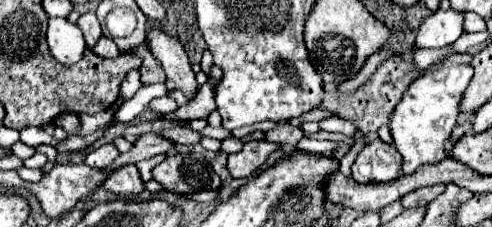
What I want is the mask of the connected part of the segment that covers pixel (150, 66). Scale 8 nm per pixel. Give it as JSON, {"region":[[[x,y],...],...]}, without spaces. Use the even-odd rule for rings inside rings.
{"region":[[[144,43],[138,47],[138,55],[142,57],[142,65],[140,65],[140,81],[142,81],[142,85],[164,83],[164,71],[156,65],[156,61],[152,61],[152,55],[148,53],[148,49],[144,49]]]}

